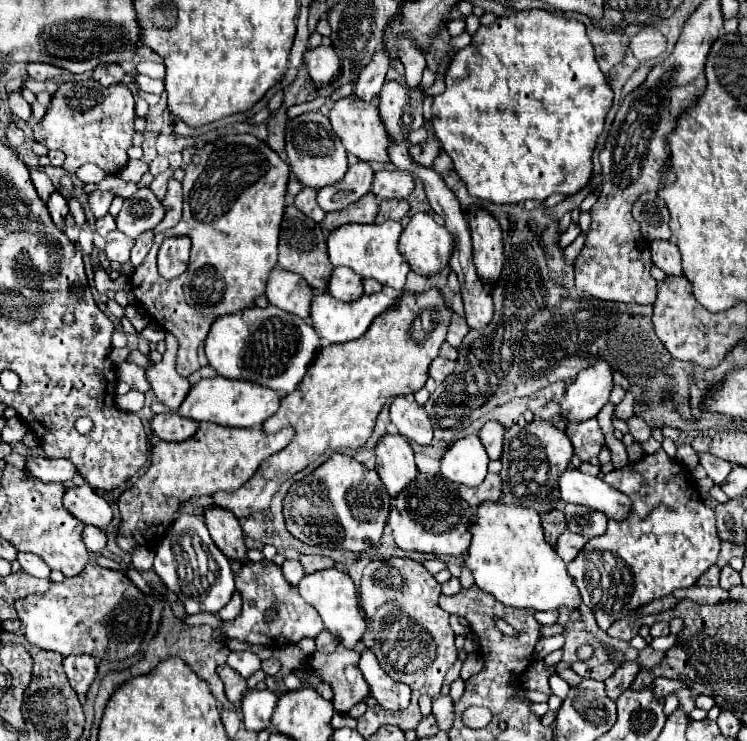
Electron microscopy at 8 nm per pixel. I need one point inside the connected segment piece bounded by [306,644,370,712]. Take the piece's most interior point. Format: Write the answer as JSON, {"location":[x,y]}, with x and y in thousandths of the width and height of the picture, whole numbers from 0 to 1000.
{"location":[455,903]}

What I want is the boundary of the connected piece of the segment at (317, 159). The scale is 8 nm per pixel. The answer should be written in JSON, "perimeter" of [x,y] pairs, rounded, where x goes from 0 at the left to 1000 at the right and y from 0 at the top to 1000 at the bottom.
{"perimeter":[[[428,151],[404,154],[383,167],[383,208],[386,208],[386,224],[391,235],[399,240],[404,251],[412,254],[428,256],[434,251],[442,251],[458,243],[458,238],[466,229],[463,202],[458,200],[452,184],[447,184],[442,162]]]}

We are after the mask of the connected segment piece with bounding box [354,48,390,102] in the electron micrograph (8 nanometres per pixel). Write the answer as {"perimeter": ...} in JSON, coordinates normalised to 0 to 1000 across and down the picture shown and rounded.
{"perimeter":[[[509,65],[501,73],[498,84],[490,92],[485,92],[485,97],[479,100],[479,108],[474,111],[474,130],[479,135],[498,138],[506,130],[506,124],[509,124],[514,108],[517,108],[519,84],[522,84],[522,78],[519,78],[517,67]]]}

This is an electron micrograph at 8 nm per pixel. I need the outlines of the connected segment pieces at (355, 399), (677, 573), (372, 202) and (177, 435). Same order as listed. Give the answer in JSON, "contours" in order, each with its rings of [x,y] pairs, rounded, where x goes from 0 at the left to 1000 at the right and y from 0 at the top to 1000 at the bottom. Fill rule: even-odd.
{"contours":[[[[586,391],[565,397],[538,394],[535,402],[535,410],[501,429],[490,451],[479,459],[428,470],[420,491],[415,491],[415,502],[410,502],[410,513],[404,513],[388,534],[378,537],[372,556],[351,575],[353,583],[372,583],[391,575],[396,583],[391,596],[353,621],[345,637],[321,661],[289,664],[284,669],[289,683],[308,688],[316,699],[356,688],[372,659],[418,626],[436,605],[455,607],[487,602],[498,586],[503,561],[522,534],[546,534],[568,521],[573,513],[573,494],[597,459],[605,418],[594,410],[594,399]]],[[[886,605],[851,626],[819,634],[809,642],[809,650],[843,669],[843,699],[833,704],[814,702],[814,715],[790,729],[760,761],[760,775],[771,783],[803,850],[814,850],[819,839],[841,831],[841,826],[894,804],[905,794],[929,791],[959,761],[964,745],[956,688],[937,677],[937,667],[918,648],[918,634]]],[[[490,262],[490,265],[485,265],[485,270],[469,275],[461,283],[439,286],[428,305],[436,313],[444,313],[447,308],[452,308],[458,302],[469,302],[469,300],[477,300],[477,302],[498,302],[501,294],[503,294],[503,289],[506,289],[506,270],[501,267],[501,262]]],[[[228,556],[228,559],[206,559],[201,564],[201,578],[214,594],[246,596],[249,591],[257,591],[262,586],[265,570],[241,564],[233,556]]]]}

